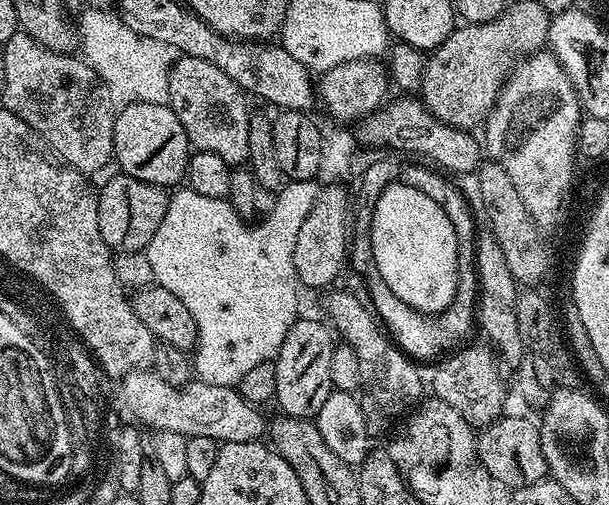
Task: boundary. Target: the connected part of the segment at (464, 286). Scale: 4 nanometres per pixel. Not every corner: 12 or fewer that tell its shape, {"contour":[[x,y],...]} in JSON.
{"contour":[[351,224],[347,260],[372,311],[417,362],[460,349],[474,327],[477,261],[457,251],[457,293],[417,312],[391,294],[369,229]]}

